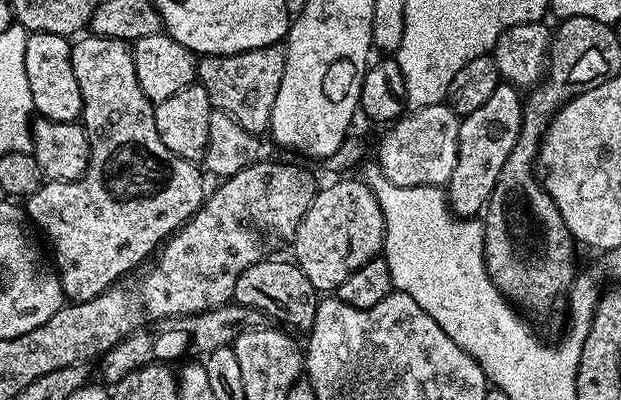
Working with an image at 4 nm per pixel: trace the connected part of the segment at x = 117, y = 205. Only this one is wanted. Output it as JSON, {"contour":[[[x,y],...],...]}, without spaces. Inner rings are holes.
{"contour":[[[86,37],[71,42],[71,63],[73,76],[77,76],[77,84],[81,87],[81,125],[87,130],[91,149],[87,170],[72,182],[44,181],[40,190],[25,199],[27,217],[38,229],[39,226],[43,229],[42,237],[45,242],[47,237],[46,245],[59,275],[63,297],[71,302],[93,300],[127,276],[122,274],[129,273],[138,262],[146,263],[188,218],[199,211],[205,197],[200,167],[169,152],[161,136],[157,136],[155,107],[145,92],[141,92],[141,84],[137,84],[132,47],[116,38]]]}

